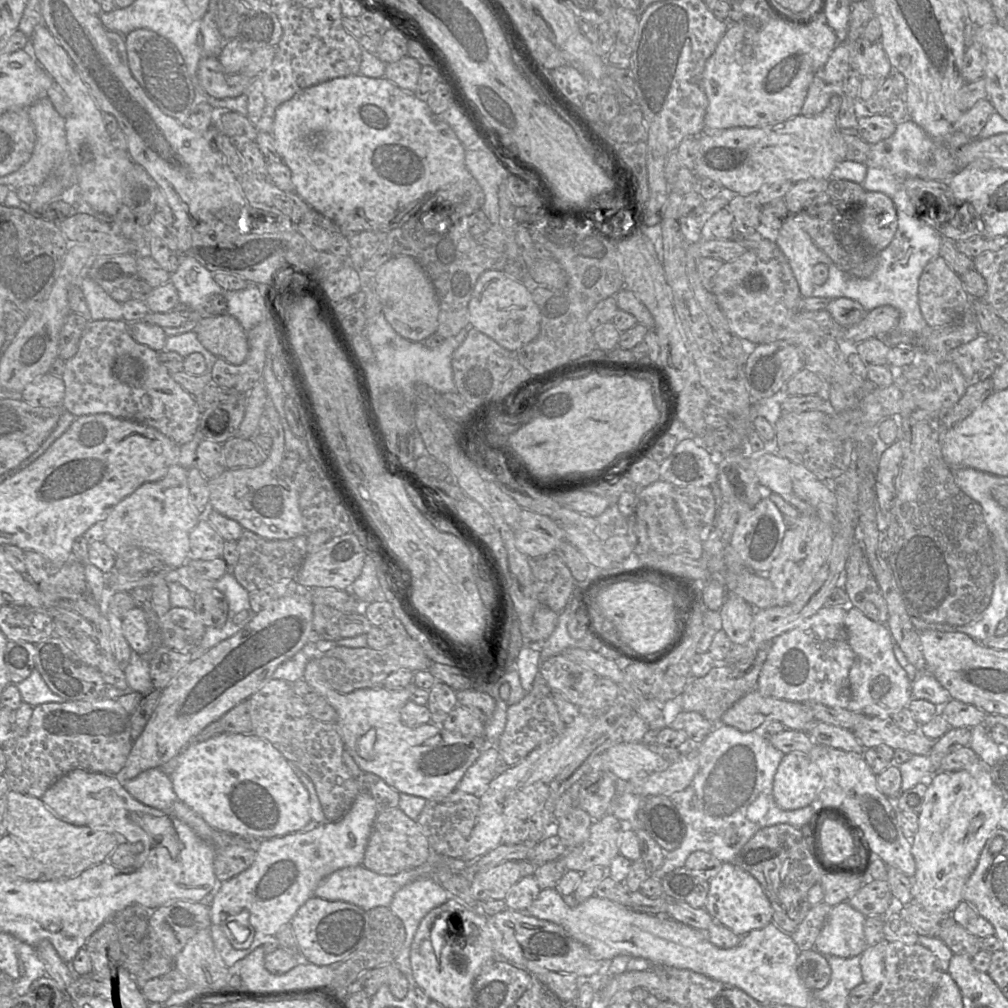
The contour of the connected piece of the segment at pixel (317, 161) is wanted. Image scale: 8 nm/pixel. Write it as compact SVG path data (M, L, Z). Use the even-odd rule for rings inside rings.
M358 74L350 75L325 81L298 92L277 108L272 137L277 151L291 171L295 193L313 209L336 223L344 232L343 234L362 231L383 233L402 226L420 211L430 196L440 188L458 181L467 169L465 165L466 148L451 127L433 114L425 101L417 98L414 93L402 90L384 77L370 78Z

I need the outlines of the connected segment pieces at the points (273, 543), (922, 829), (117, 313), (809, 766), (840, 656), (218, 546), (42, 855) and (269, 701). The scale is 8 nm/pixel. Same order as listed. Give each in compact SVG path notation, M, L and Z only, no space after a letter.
M244 529L237 549L237 564L229 571L248 592L254 592L283 580L296 580L307 556L307 533L288 540L266 540Z
M960 770L936 774L928 785L919 827L911 840L911 853L916 864L912 878L913 901L927 911L951 915L963 901L965 884L977 866L979 856L991 834L999 827L1000 813L1006 800L995 786L990 770Z
M89 276L82 279L80 288L83 291L92 321L123 320L122 304L111 298Z
M786 753L775 772L772 794L783 810L803 808L816 799L821 785L820 769L807 754Z
M825 605L806 621L773 640L756 690L763 696L782 700L847 708L850 701L849 670L855 660L845 628L848 609Z
M199 519L189 534L189 559L213 560L223 553L225 540L215 531L207 519Z
M11 789L5 796L7 798L7 833L18 837L31 848L34 858L43 866L44 878L42 880L61 880L76 877L85 870L108 861L110 854L118 844L125 842L121 834L75 825L63 820L48 808L41 798L24 795Z
M271 678L249 697L247 707L252 721L252 733L276 744L284 722L289 718L288 704L293 695L292 684Z

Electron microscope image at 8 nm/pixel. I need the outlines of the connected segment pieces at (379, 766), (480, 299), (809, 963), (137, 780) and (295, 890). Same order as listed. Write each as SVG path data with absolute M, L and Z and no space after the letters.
M318 658L307 663L303 679L336 710L335 724L345 749L360 769L379 776L399 793L426 800L449 795L485 748L484 738L451 733L440 724L427 723L417 727L404 724L400 711L410 701L412 687L402 691L375 687L340 693L326 681Z
M488 270L480 275L468 308L469 325L508 351L516 352L540 332L540 311L531 292L503 271Z
M816 949L799 951L796 970L803 984L812 991L824 988L831 977L826 957Z
M157 767L147 769L136 777L121 782L136 800L162 811L168 811L178 800L170 777Z
M361 791L347 813L338 821L323 824L311 822L302 831L259 842L253 864L237 876L220 883L219 891L210 904L209 931L225 966L229 968L242 960L260 947L266 936L275 936L284 925L290 924L299 908L314 896L317 886L330 874L342 868L362 865L365 848L378 812L373 797L368 792Z

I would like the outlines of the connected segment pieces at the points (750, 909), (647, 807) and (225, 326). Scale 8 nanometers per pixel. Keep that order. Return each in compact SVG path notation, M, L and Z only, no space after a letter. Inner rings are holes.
M731 862L723 863L717 874L709 880L709 891L704 909L716 922L739 936L764 928L772 922L773 917L770 900L759 881Z
M665 795L646 797L642 809L634 819L624 824L633 831L645 829L665 853L676 849L686 833L686 826L678 809Z
M231 315L204 316L194 331L208 351L233 365L244 363L249 354L248 332Z

